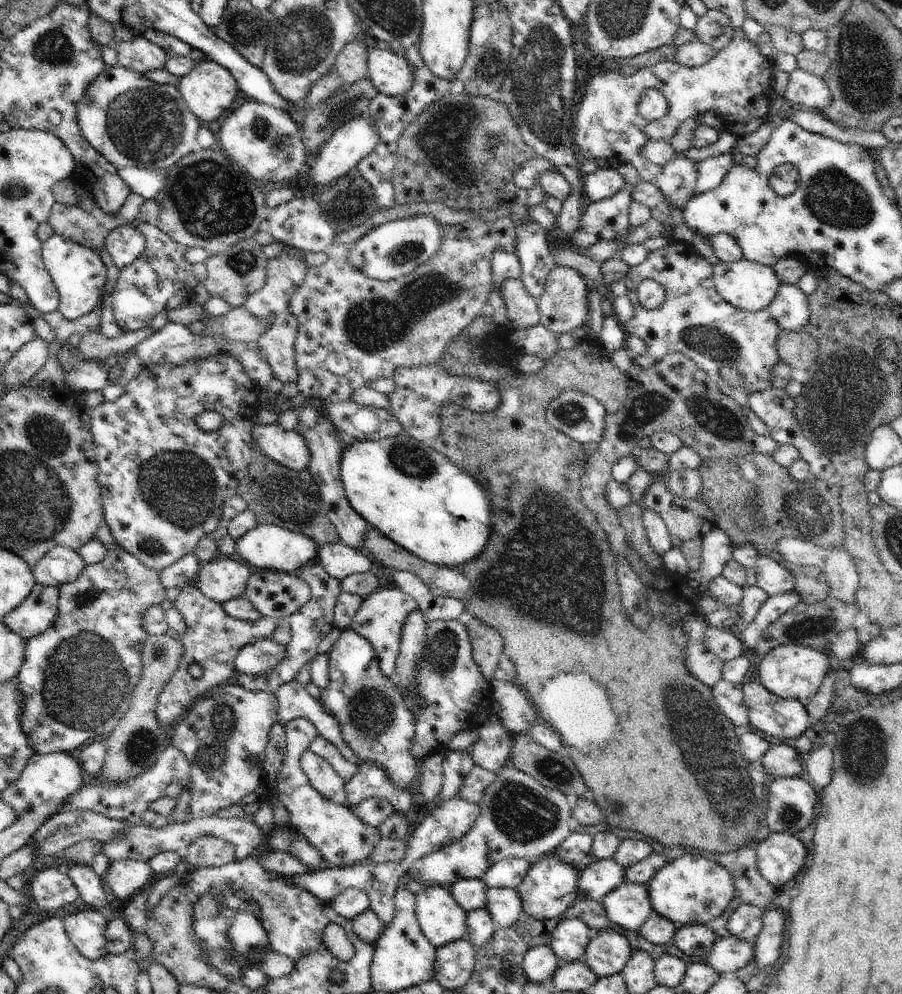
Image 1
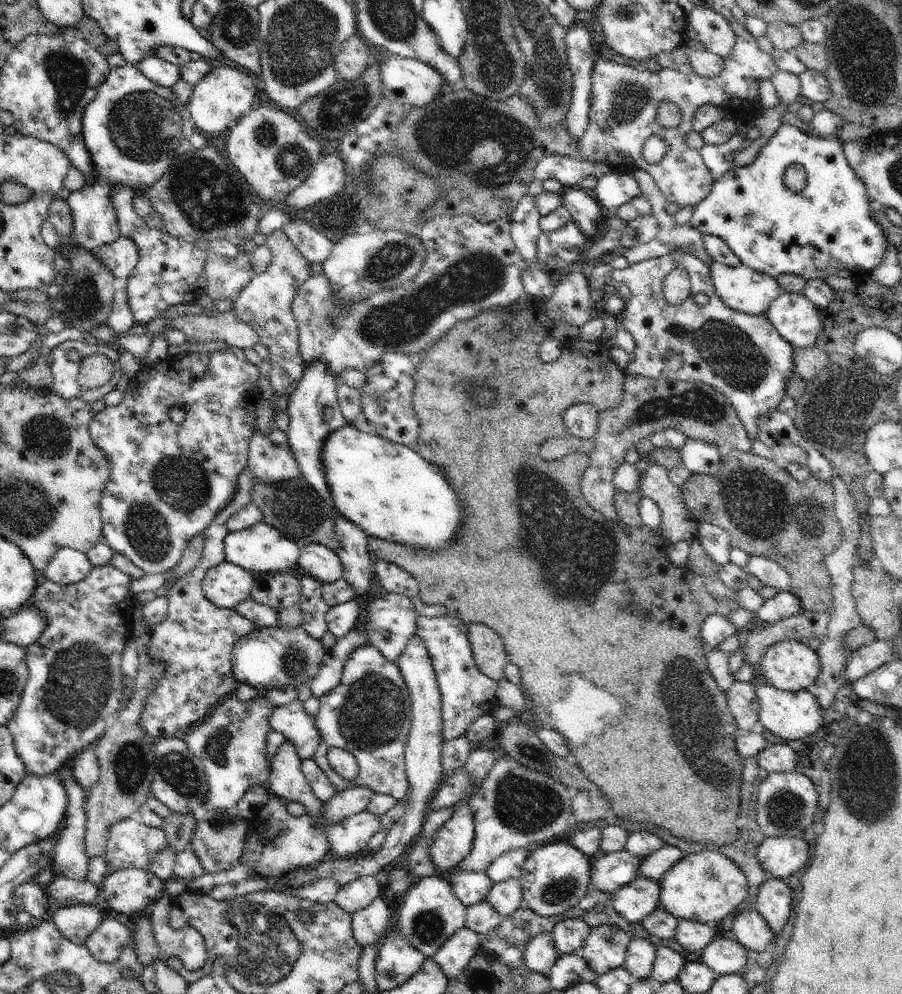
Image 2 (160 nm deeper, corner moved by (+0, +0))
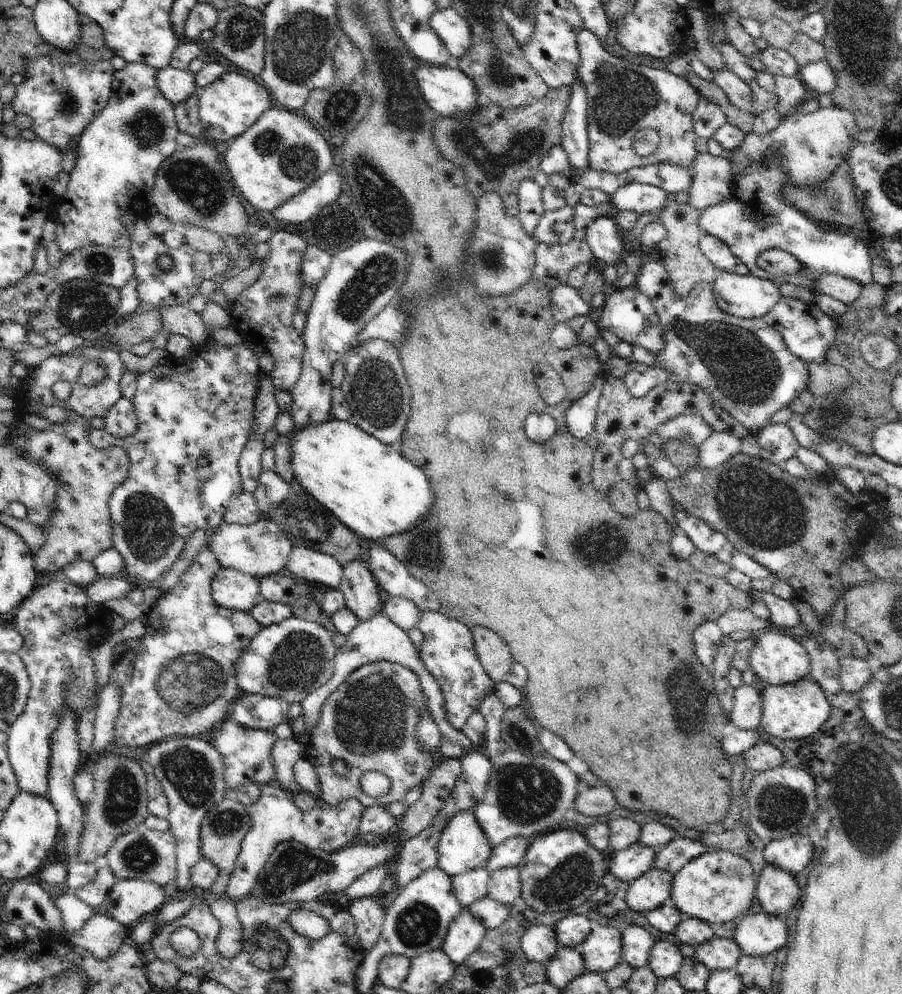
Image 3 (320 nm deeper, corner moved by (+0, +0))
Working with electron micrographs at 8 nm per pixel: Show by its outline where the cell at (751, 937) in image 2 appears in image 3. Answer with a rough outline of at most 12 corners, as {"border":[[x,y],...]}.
{"border":[[755,909],[737,922],[733,939],[747,955],[786,944],[782,917]]}

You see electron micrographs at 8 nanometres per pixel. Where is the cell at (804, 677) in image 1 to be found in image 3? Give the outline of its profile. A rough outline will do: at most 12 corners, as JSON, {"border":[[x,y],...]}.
{"border":[[756,636],[749,666],[770,685],[809,677],[796,638]]}

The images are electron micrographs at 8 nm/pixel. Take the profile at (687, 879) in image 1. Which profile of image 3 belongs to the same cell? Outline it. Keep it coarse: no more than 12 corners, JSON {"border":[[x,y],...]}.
{"border":[[732,851],[681,868],[672,903],[708,924],[757,907],[756,872]]}

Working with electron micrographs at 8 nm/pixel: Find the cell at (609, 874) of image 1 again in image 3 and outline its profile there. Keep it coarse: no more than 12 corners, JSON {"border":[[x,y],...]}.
{"border":[[636,842],[615,854],[607,872],[634,882],[653,868],[655,848]]}

